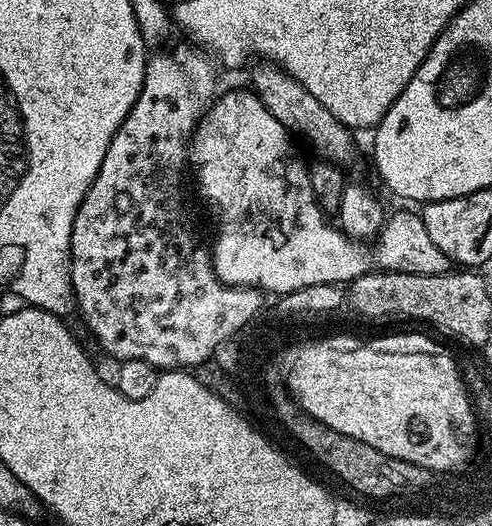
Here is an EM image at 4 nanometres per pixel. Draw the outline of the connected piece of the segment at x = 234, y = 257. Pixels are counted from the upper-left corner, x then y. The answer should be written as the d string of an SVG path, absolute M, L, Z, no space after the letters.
M253 90L246 91L226 91L217 96L209 109L202 114L202 120L199 121L197 127L194 128L193 135L188 139L188 163L192 168L194 166L194 175L198 178L198 187L202 190L202 195L208 202L214 206L214 215L218 218L218 236L214 239L214 247L212 246L212 262L214 264L214 272L220 282L225 283L228 287L244 287L247 289L257 289L263 293L276 295L275 297L283 297L294 290L304 289L305 286L316 285L317 283L331 283L337 285L349 285L355 279L365 275L367 271L375 267L379 271L399 271L400 273L424 273L425 275L443 275L446 271L451 270L452 264L449 257L440 249L436 249L436 245L432 241L432 237L428 237L428 229L424 229L424 225L420 222L419 216L414 215L410 211L398 211L389 216L386 224L382 226L382 231L373 240L374 255L369 251L367 244L362 241L355 241L348 236L343 235L341 230L333 222L325 223L324 213L318 207L316 197L312 193L312 185L308 185L308 173L306 172L307 164L301 163L296 156L290 155L290 142L292 136L286 130L284 125L280 125L280 121L276 121L276 117L272 117L272 113L268 113L268 109L264 105L264 101L260 101L260 97L254 94Z

